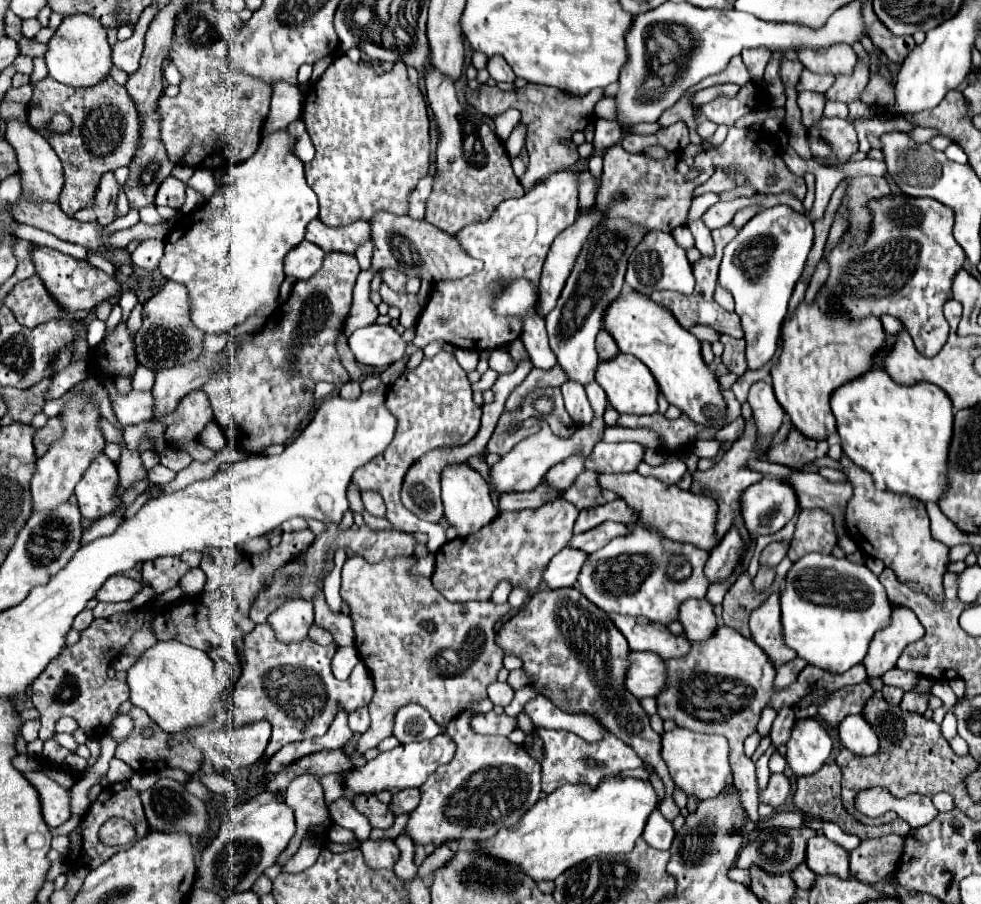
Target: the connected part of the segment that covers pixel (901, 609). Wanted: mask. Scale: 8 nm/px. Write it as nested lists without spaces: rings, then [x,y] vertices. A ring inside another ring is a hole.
[[[891,604],[891,620],[885,628],[881,628],[869,646],[867,658],[863,660],[867,668],[867,676],[883,676],[887,670],[895,668],[895,662],[903,648],[925,634],[921,622],[907,606]]]

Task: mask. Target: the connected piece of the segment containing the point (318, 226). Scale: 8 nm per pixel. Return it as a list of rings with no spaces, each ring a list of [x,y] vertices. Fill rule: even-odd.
[[[315,218],[307,224],[305,240],[321,246],[325,252],[339,250],[339,252],[353,254],[355,248],[369,238],[369,234],[371,234],[371,228],[369,228],[369,222],[365,220],[357,220],[347,226],[331,228],[323,224],[319,218]]]

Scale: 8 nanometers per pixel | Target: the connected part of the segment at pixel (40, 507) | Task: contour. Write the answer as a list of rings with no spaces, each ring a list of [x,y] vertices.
[[[75,396],[67,402],[67,406],[61,412],[65,434],[61,442],[55,442],[51,450],[37,460],[37,472],[31,478],[31,498],[33,498],[33,512],[51,512],[59,504],[67,502],[73,496],[75,484],[91,464],[91,458],[95,454],[103,452],[105,438],[99,430],[99,412],[93,408],[83,396]]]

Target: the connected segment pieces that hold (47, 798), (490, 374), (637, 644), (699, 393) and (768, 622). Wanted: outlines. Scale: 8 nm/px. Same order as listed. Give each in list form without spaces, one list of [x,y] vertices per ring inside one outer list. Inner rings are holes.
[[[43,770],[25,772],[25,778],[35,786],[41,800],[41,814],[47,826],[59,826],[69,820],[69,790],[61,788],[57,782],[47,778]]]
[[[489,368],[489,370],[487,370],[487,372],[477,380],[477,382],[473,382],[473,384],[471,384],[471,388],[473,388],[473,390],[483,392],[483,390],[489,390],[489,388],[495,384],[495,380],[497,380],[497,372]]]
[[[609,614],[619,632],[627,638],[631,650],[649,650],[659,654],[663,660],[681,658],[689,650],[685,636],[671,634],[663,624],[647,618],[633,618],[623,614]]]
[[[625,286],[623,292],[605,308],[603,328],[613,336],[621,352],[637,356],[651,370],[669,404],[681,408],[681,412],[693,418],[693,422],[713,428],[723,426],[725,402],[717,376],[707,364],[703,364],[699,340],[691,332],[683,330],[683,326],[679,326],[669,308]]]
[[[773,592],[763,606],[759,606],[751,618],[749,628],[753,642],[763,648],[763,652],[769,656],[769,660],[779,666],[795,660],[795,650],[787,648],[783,642],[783,630],[779,626],[779,594]]]

